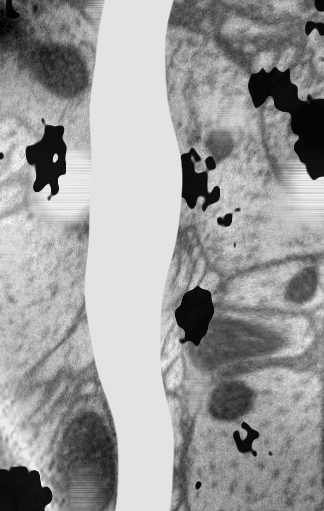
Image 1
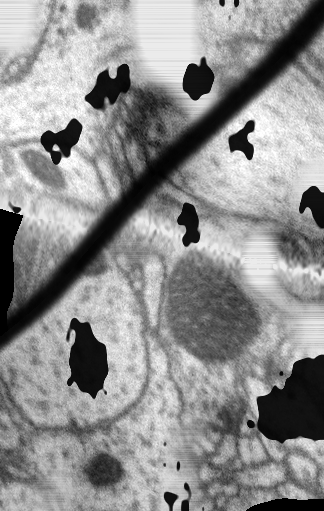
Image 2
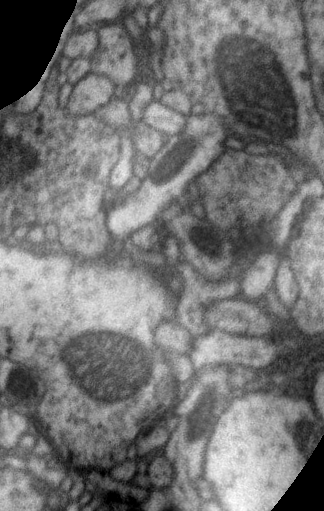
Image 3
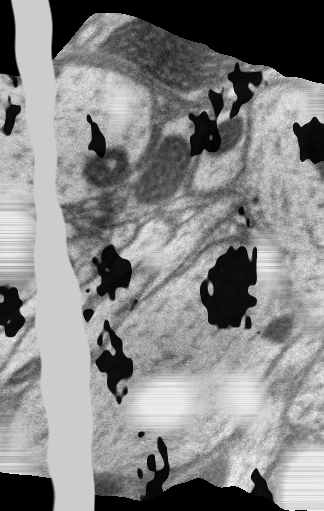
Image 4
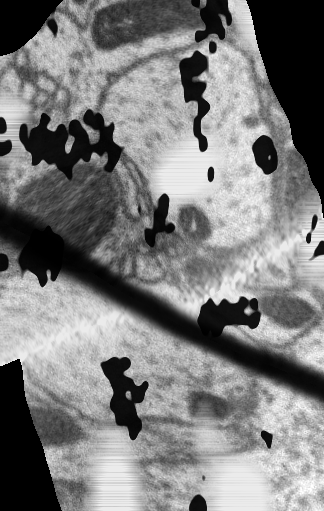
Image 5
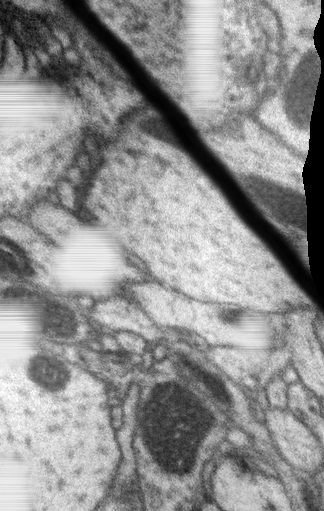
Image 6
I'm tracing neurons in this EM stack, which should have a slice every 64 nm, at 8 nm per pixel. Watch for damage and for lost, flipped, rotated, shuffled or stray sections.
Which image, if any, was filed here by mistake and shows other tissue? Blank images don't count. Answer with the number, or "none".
3

